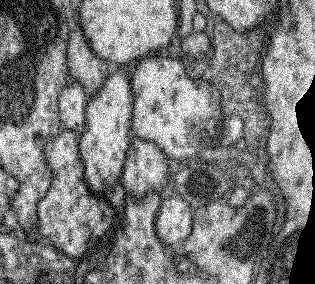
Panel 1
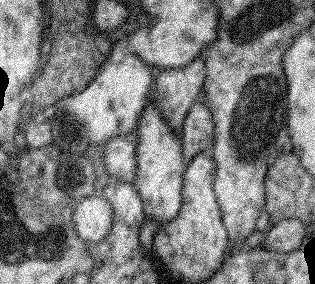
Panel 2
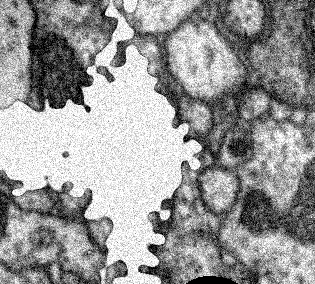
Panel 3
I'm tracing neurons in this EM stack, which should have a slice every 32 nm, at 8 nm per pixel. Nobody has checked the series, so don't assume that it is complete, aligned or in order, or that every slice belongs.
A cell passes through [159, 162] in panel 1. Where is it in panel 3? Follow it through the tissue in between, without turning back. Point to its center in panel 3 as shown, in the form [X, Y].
[197, 116]

